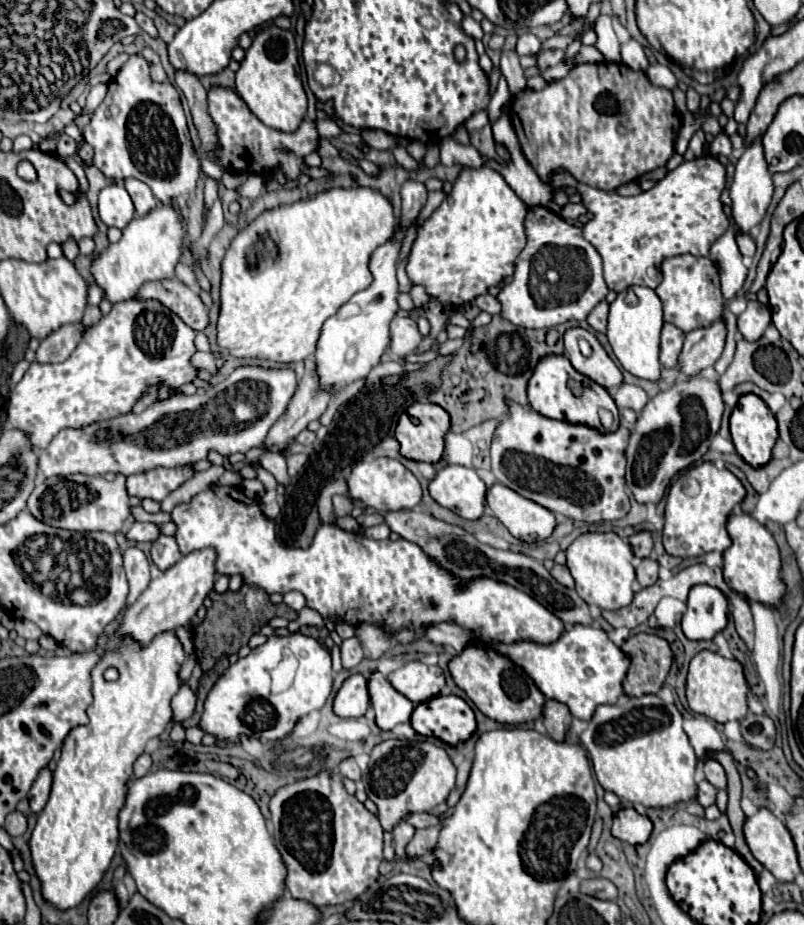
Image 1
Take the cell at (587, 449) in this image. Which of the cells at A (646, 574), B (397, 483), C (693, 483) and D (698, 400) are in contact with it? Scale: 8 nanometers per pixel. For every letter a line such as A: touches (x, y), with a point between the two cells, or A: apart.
A: apart
B: apart
C: apart
D: touches (626, 464)

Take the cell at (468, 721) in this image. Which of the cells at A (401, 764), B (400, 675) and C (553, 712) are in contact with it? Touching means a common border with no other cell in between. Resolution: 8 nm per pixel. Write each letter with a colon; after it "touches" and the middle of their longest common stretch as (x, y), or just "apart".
A: touches (432, 737)
B: touches (427, 700)
C: apart

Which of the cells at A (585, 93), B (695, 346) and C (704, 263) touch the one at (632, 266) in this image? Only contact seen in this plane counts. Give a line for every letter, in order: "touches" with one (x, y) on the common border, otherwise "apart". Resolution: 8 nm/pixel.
A: touches (579, 180)
B: apart
C: touches (674, 256)

